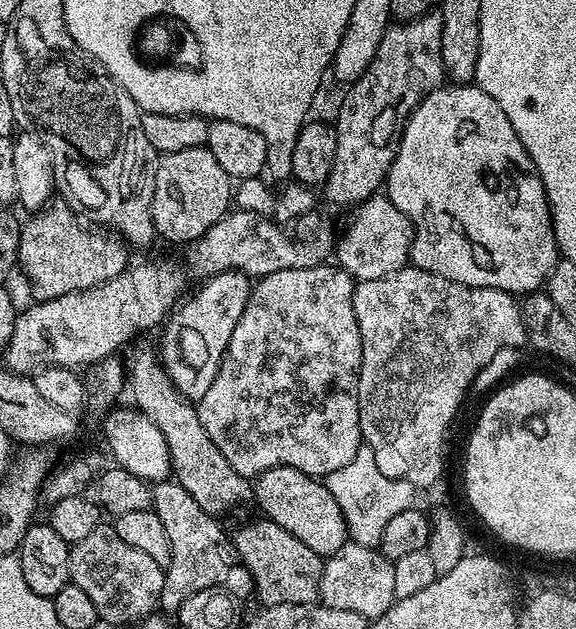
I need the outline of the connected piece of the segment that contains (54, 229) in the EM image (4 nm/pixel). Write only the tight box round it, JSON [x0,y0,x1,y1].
[17,200,130,302]

